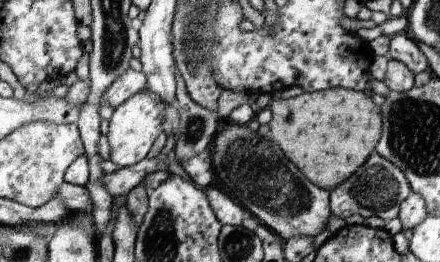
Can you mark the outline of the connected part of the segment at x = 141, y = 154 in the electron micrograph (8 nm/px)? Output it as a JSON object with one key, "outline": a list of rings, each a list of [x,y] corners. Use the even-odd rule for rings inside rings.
{"outline":[[[147,86],[118,105],[109,119],[107,137],[108,143],[110,143],[110,155],[107,159],[116,163],[120,168],[126,168],[132,167],[146,158],[154,141],[163,132],[163,123],[166,121],[165,115],[168,110],[166,99],[158,93],[154,93]]]}

